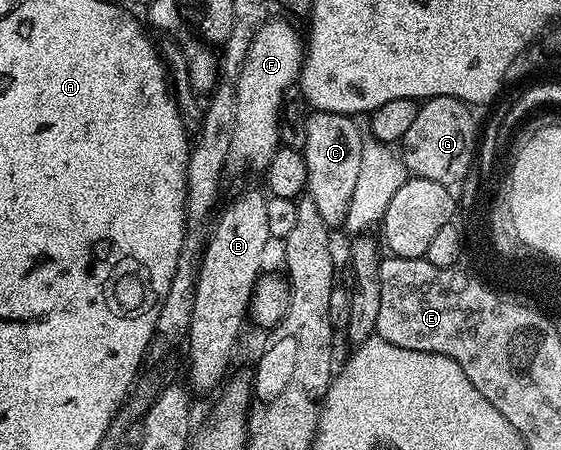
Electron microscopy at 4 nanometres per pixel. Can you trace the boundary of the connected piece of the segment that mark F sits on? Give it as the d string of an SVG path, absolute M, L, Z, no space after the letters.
M274 18L265 22L255 35L244 56L237 85L237 108L233 140L230 143L232 158L254 163L263 169L279 146L278 124L282 121L282 106L290 92L289 86L298 82L303 66L303 39L289 23Z

